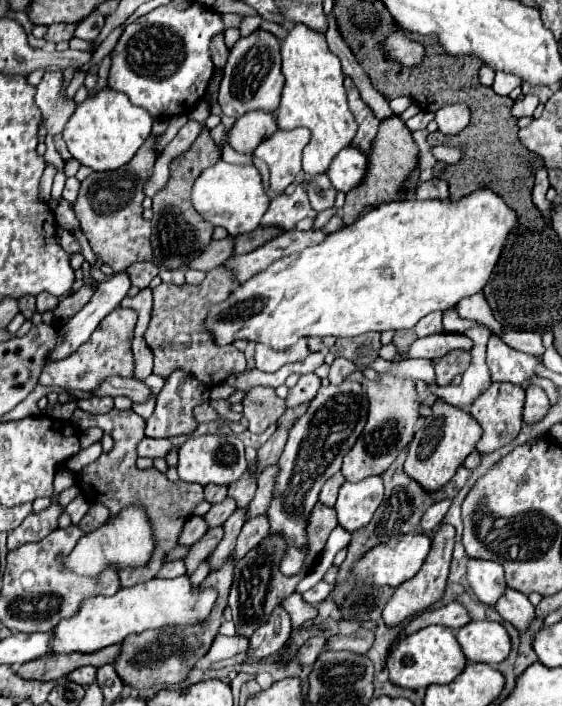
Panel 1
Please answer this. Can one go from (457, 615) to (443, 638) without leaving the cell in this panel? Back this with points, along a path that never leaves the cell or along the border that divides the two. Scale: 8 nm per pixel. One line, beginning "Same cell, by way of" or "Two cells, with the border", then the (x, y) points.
Two cells, with the border (400, 637), (405, 637), (414, 634), (415, 632), (421, 630), (421, 628), (426, 628), (427, 626), (432, 625), (446, 626), (455, 633)

